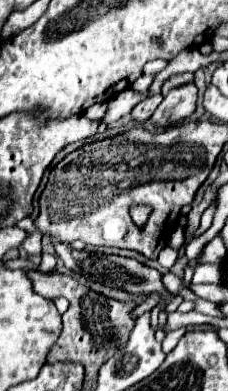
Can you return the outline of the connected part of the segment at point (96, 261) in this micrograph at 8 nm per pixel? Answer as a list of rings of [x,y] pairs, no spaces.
[[[51,240],[51,244],[53,244],[57,256],[63,260],[65,268],[69,268],[69,270],[73,270],[73,272],[77,272],[81,276],[87,276],[91,280],[103,282],[103,284],[113,286],[113,288],[127,290],[129,294],[135,294],[135,296],[147,296],[151,292],[161,292],[163,300],[169,296],[169,292],[161,284],[161,274],[157,270],[149,268],[149,266],[139,264],[137,260],[121,258],[121,256],[105,256],[105,254],[87,252],[87,250],[75,250],[75,248],[71,248],[71,244],[61,244],[61,242],[53,242],[53,240]]]

